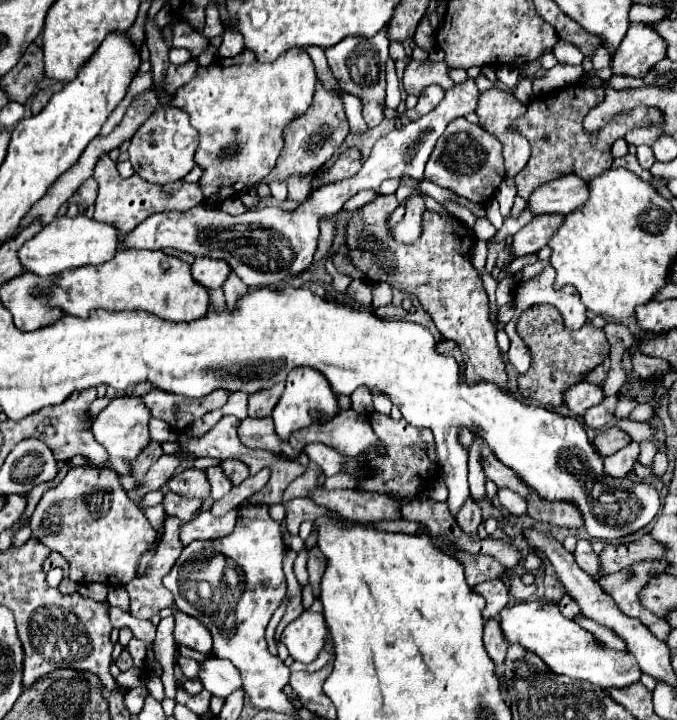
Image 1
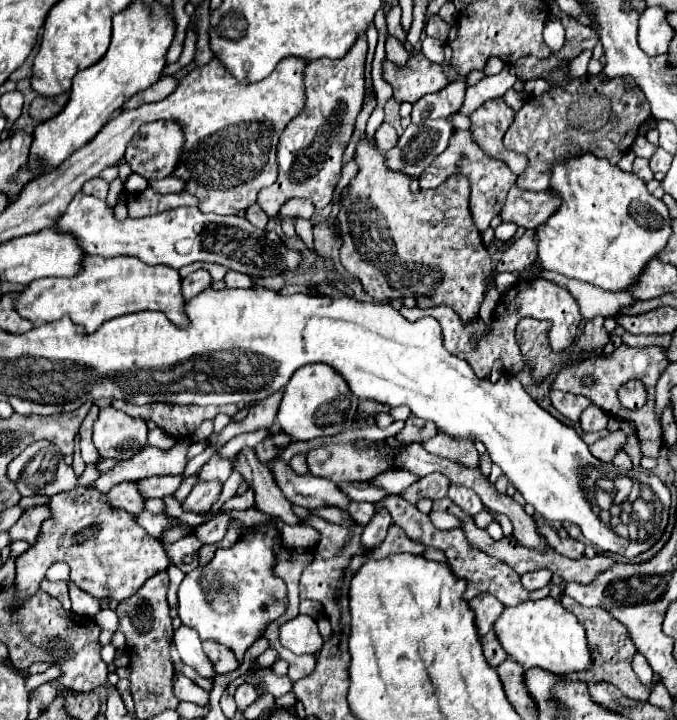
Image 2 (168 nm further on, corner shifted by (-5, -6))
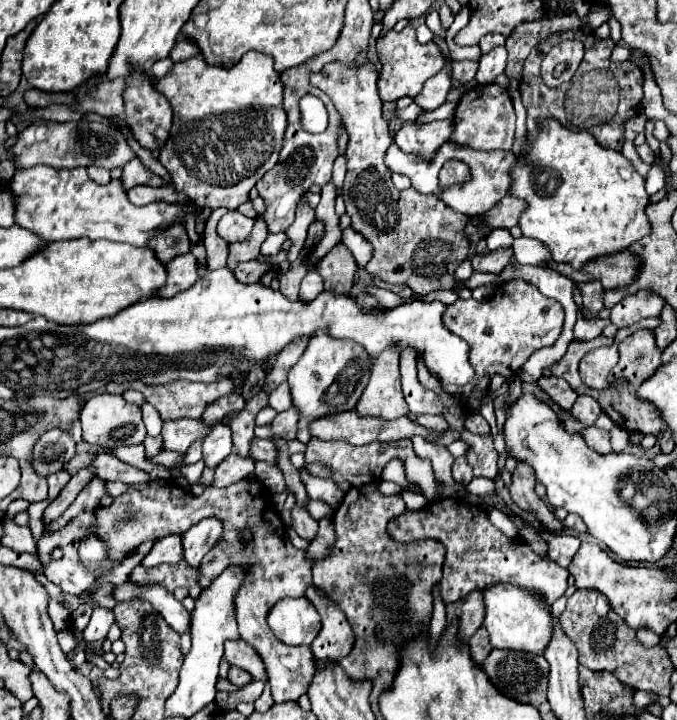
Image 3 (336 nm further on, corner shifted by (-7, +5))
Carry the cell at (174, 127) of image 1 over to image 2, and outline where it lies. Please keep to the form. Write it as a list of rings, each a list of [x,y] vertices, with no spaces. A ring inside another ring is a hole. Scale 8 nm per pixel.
[[[157,120],[139,128],[139,132],[129,142],[125,160],[129,162],[131,170],[143,176],[145,180],[161,180],[177,170],[177,164],[183,154],[183,144],[185,144],[185,134],[181,124],[175,124],[173,120]]]

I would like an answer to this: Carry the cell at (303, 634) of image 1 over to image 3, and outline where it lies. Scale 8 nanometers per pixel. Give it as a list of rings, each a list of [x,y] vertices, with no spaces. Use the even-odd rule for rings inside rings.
[[[285,597],[269,609],[267,625],[285,645],[311,645],[319,633],[319,613],[305,597]]]

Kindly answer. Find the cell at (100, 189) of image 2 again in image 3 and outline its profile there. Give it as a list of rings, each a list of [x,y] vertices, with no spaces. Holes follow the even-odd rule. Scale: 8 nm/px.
[[[89,167],[87,171],[89,171],[89,177],[91,177],[91,181],[95,181],[95,183],[99,183],[99,185],[107,185],[107,183],[111,181],[111,177],[109,177],[109,171],[107,171],[107,169]]]

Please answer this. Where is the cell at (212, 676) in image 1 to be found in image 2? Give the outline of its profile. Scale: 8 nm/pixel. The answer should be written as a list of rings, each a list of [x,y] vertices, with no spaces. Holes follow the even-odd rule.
[[[181,626],[179,630],[175,630],[173,640],[175,640],[175,646],[177,646],[179,654],[181,654],[181,660],[187,666],[191,666],[193,670],[197,670],[197,674],[203,676],[203,678],[209,678],[209,680],[215,678],[213,664],[205,656],[205,652],[201,648],[201,640],[199,640],[199,636],[197,636],[195,630],[191,630],[187,626]]]

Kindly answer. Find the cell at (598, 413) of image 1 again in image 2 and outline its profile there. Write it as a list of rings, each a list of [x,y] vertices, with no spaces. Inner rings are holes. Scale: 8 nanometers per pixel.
[[[589,406],[583,414],[581,414],[581,428],[585,432],[599,432],[607,426],[607,412],[597,408],[597,406]]]

